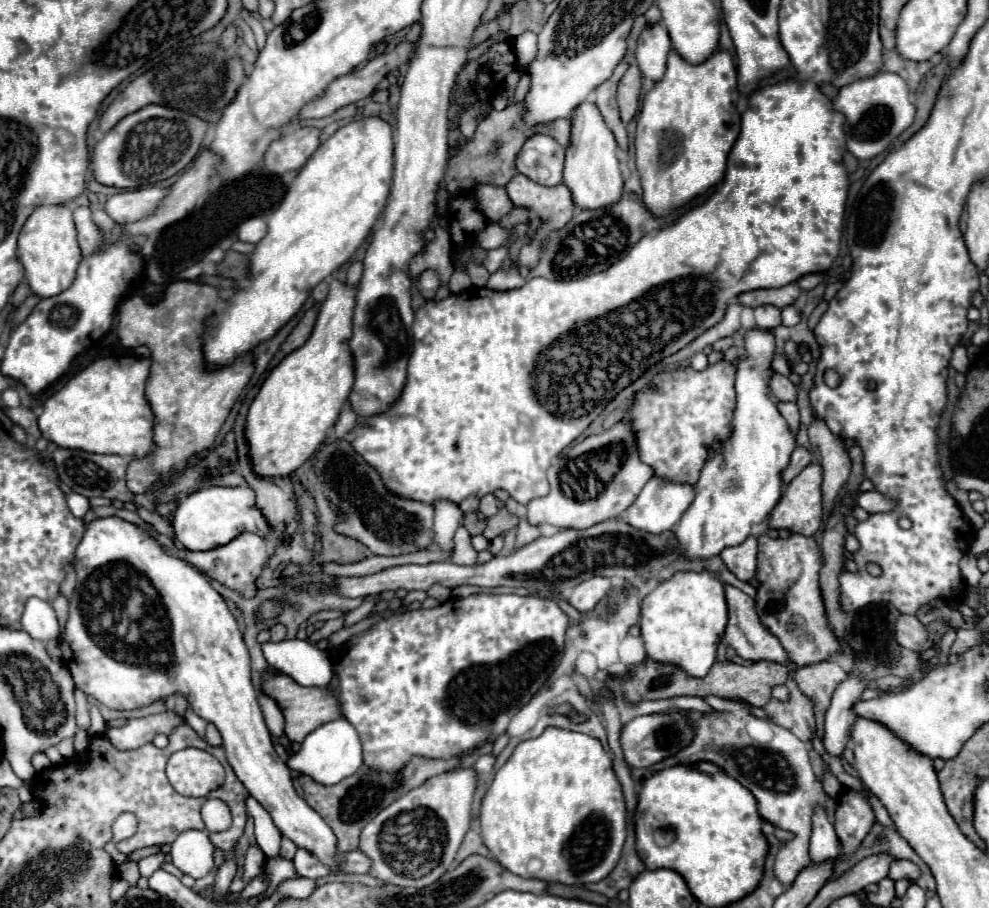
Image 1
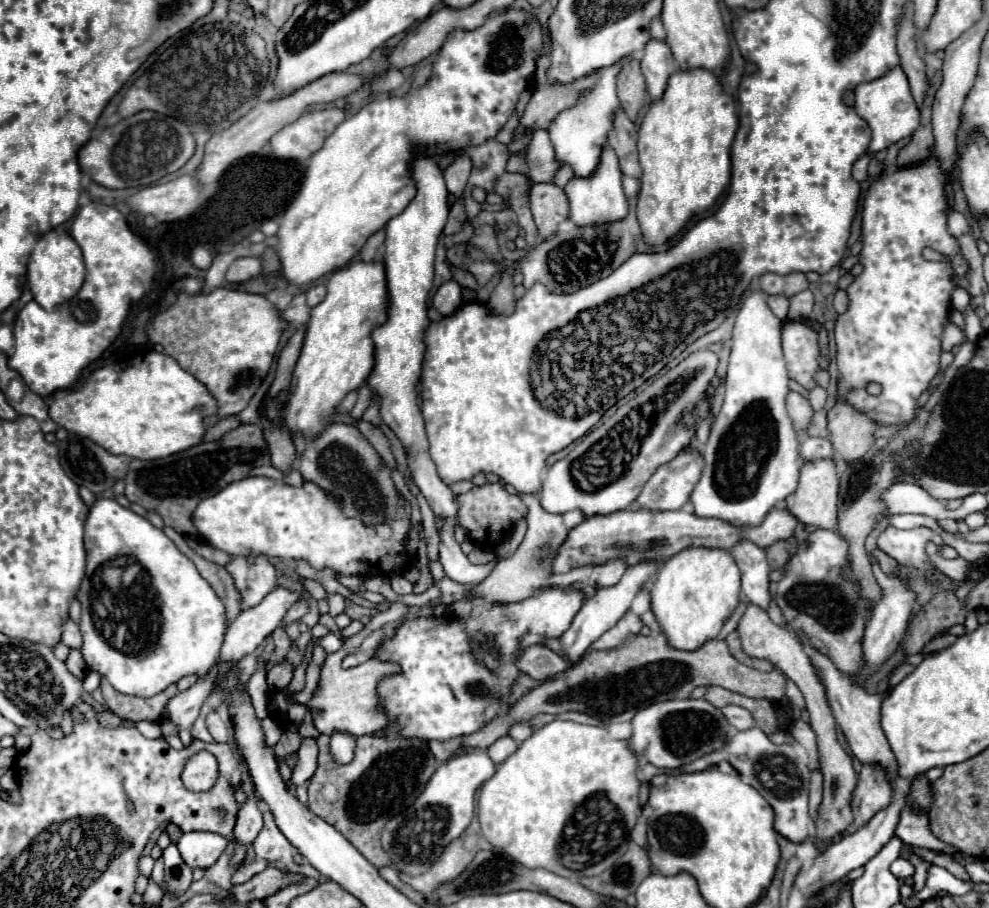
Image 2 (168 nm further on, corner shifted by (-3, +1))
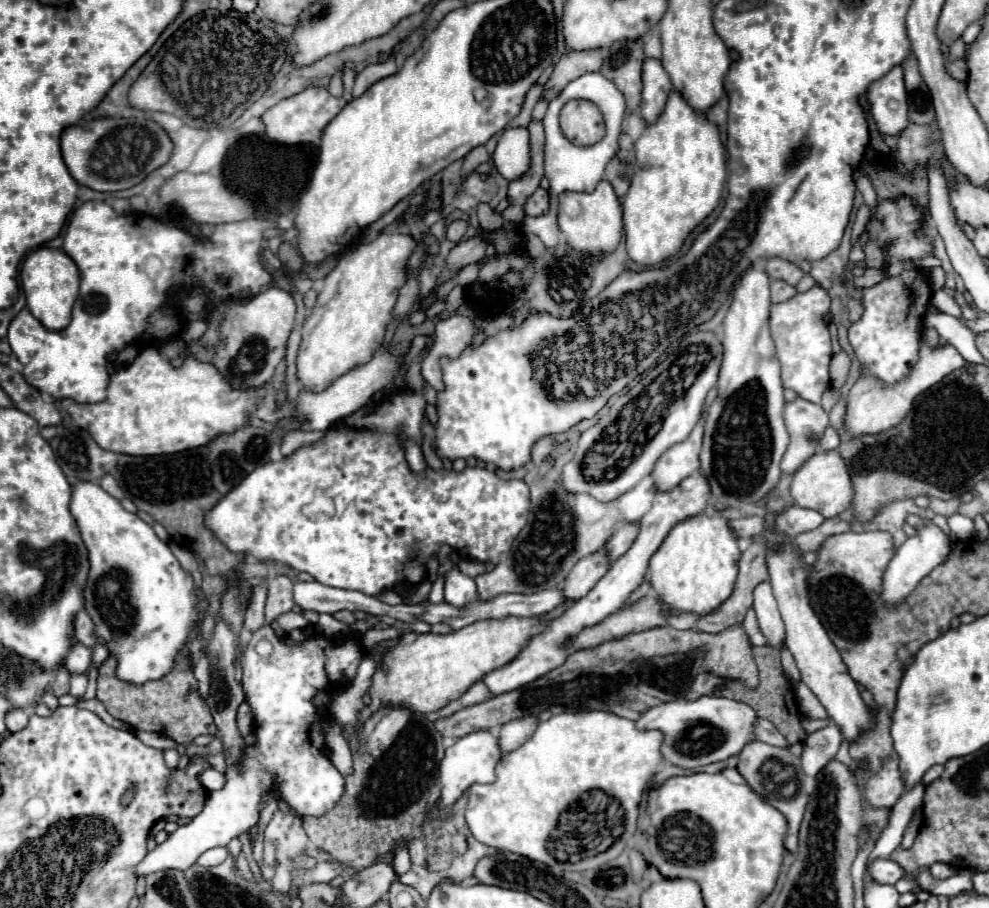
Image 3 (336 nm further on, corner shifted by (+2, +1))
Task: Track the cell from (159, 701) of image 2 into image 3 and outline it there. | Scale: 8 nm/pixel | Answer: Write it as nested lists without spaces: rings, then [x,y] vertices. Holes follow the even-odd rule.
[[[184,647],[176,655],[170,673],[166,673],[156,681],[148,681],[144,685],[132,685],[116,677],[116,657],[110,655],[98,669],[96,699],[106,707],[106,711],[114,719],[128,723],[132,729],[162,733],[180,745],[190,743],[198,735],[214,735],[218,729],[214,725],[206,699],[198,693],[198,681],[192,673],[190,661],[192,661],[190,653]]]

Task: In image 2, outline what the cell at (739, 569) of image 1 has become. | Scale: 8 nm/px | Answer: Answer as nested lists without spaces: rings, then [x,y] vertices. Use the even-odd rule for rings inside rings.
[[[741,539],[731,555],[741,571],[741,593],[755,605],[767,609],[769,605],[769,563],[765,549],[757,547],[749,539]]]

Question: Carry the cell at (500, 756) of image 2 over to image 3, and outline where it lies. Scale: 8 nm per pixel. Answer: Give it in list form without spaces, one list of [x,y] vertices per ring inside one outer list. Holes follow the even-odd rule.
[[[526,715],[526,717],[514,719],[514,721],[506,723],[506,725],[502,725],[500,733],[498,733],[502,753],[518,749],[526,739],[532,737],[538,723],[540,723],[540,719],[536,715]]]

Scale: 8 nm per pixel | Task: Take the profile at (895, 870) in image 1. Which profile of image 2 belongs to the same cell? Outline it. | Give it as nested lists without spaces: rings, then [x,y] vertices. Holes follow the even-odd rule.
[[[899,857],[891,863],[891,873],[897,877],[897,879],[907,879],[907,877],[913,877],[915,873],[915,867],[911,865],[911,861]]]

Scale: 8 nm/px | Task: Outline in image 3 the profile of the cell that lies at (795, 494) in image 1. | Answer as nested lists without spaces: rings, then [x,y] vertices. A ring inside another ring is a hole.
[[[832,449],[832,451],[816,453],[812,459],[808,459],[802,465],[802,469],[792,477],[790,495],[796,505],[814,509],[814,511],[822,513],[826,519],[836,517],[842,511],[846,511],[854,499],[854,487],[852,487],[852,477],[848,473],[848,467],[846,467],[842,455],[836,449]]]

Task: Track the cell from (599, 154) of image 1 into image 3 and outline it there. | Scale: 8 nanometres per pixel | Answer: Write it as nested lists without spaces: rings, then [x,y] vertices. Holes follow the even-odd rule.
[[[600,181],[592,193],[566,191],[558,195],[558,227],[568,245],[584,257],[602,259],[612,253],[622,239],[622,207],[610,183]]]

